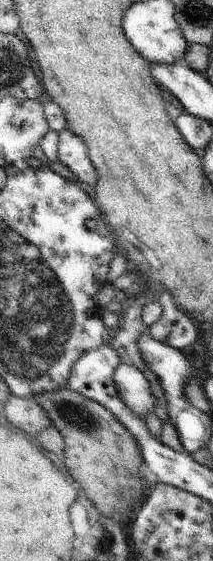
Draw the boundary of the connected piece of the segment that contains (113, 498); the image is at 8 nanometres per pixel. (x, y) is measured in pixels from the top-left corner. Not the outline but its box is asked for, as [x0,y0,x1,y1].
[36,387,149,519]

